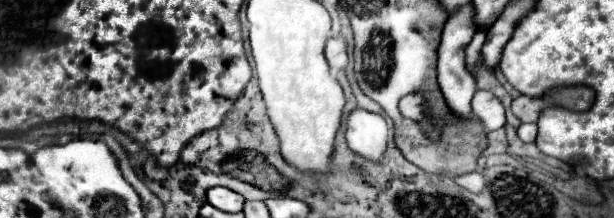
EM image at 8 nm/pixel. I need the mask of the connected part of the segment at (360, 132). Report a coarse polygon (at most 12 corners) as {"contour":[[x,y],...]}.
{"contour":[[354,108],[346,118],[348,146],[368,160],[386,150],[388,124]]}

